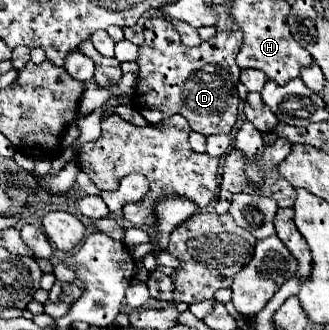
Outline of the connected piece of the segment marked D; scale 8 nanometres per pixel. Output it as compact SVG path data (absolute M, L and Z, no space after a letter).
M150 17L144 23L144 43L138 47L138 87L134 93L134 109L148 119L150 123L158 123L174 113L180 113L188 119L192 131L202 135L214 133L230 133L238 109L238 77L240 71L236 65L236 55L244 43L244 33L240 29L234 31L218 31L212 39L202 41L198 47L186 47L176 27L162 19Z

